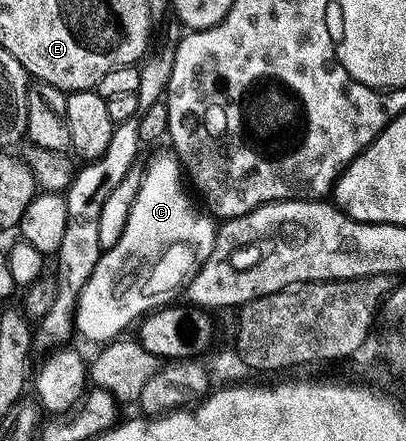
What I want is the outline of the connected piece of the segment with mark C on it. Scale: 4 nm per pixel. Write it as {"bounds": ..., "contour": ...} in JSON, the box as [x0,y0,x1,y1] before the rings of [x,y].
{"bounds":[75,151,217,346],"contour":[[[170,151],[163,152],[160,156],[155,156],[151,160],[151,165],[145,168],[145,175],[143,177],[143,184],[139,188],[139,196],[133,202],[133,210],[127,219],[127,229],[121,234],[121,238],[117,242],[117,246],[106,249],[103,257],[99,260],[99,265],[93,270],[93,278],[85,286],[85,290],[79,296],[79,303],[75,306],[75,331],[80,337],[84,336],[87,340],[92,340],[98,346],[106,346],[113,340],[120,339],[124,335],[123,332],[131,323],[142,321],[144,317],[152,312],[158,312],[159,309],[165,308],[176,303],[175,295],[182,293],[184,289],[190,285],[191,281],[195,279],[196,274],[205,266],[205,262],[209,262],[209,258],[215,249],[215,241],[217,239],[217,220],[214,215],[208,214],[202,207],[195,208],[195,204],[191,201],[192,193],[189,191],[188,185],[185,183],[185,169],[179,162],[179,157],[172,154]]]}

